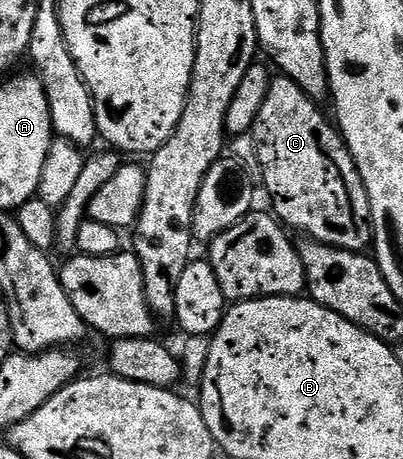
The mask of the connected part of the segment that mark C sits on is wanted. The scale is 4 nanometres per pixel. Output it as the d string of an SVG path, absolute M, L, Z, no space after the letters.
M283 76L273 77L266 100L262 100L262 112L258 112L258 120L252 125L250 138L256 141L256 158L260 161L264 186L272 197L271 209L285 227L293 231L301 230L313 242L325 242L327 246L337 246L343 250L367 251L374 239L370 200L364 181L339 129L331 121L328 123L316 106L319 105L308 98L306 92L294 84L294 80Z

